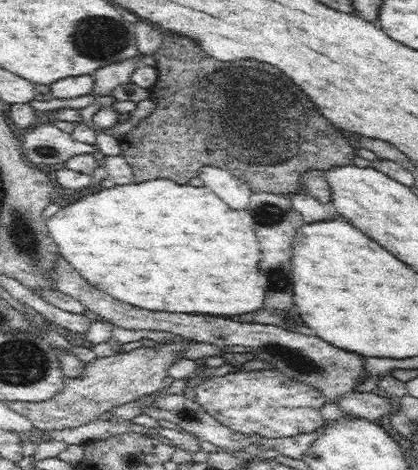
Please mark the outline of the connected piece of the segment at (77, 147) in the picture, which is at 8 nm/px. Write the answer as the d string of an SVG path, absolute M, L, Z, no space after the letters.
M50 123L40 124L23 135L21 148L27 160L42 169L56 163L65 164L75 155L99 154L95 143L90 145L76 141L69 133Z

